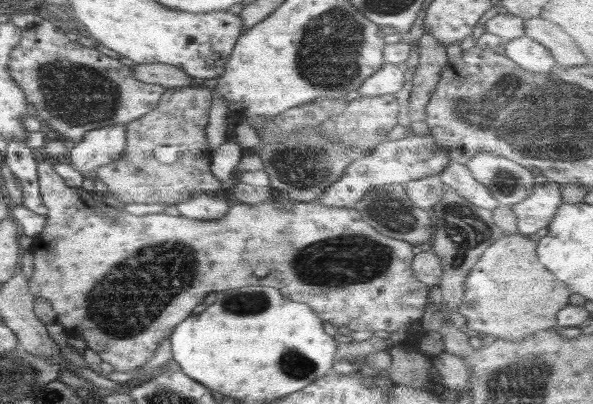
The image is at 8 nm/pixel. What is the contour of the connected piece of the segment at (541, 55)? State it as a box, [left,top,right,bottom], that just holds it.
[504,36,559,73]

